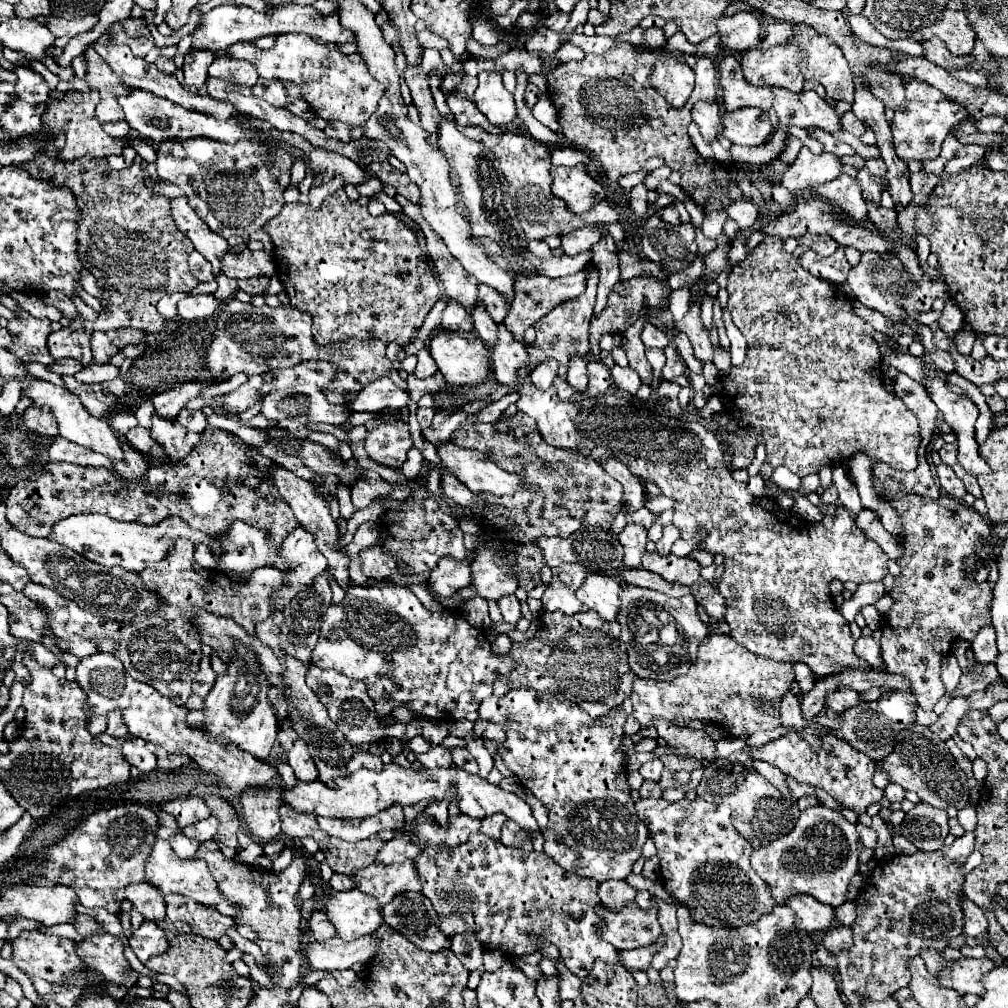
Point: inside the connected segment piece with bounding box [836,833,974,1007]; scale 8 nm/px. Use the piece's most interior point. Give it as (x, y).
(910, 903)

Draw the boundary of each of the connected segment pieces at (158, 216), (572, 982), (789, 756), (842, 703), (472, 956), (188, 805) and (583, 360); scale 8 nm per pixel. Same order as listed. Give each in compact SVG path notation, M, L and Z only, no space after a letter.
M40 153L32 161L22 163L20 167L26 169L36 179L52 179L52 183L66 185L66 187L70 187L70 191L74 191L74 195L78 199L78 207L82 211L82 221L78 227L80 259L82 259L82 265L98 279L98 285L102 289L104 311L98 315L98 319L96 321L78 319L78 321L70 323L68 327L62 327L60 331L50 333L48 335L50 355L54 359L76 357L84 365L88 365L92 361L90 335L96 329L108 331L108 329L120 329L120 327L134 327L134 329L146 331L146 333L158 333L166 321L156 309L156 303L162 299L162 295L174 293L174 291L192 291L198 285L198 279L188 271L188 255L194 251L194 245L182 231L178 231L174 217L172 217L170 199L154 193L152 189L148 189L144 185L138 163L130 165L128 169L114 171L114 169L110 169L106 159L82 157L82 159L74 159L74 161L60 161L60 159Z
M560 957L555 961L558 969L559 997L561 1000L574 1000L578 997L578 977L572 975Z
M830 731L820 735L820 751L812 751L808 741L802 739L800 735L788 733L762 747L750 749L750 755L754 759L762 759L770 765L776 765L786 777L792 777L798 783L806 783L816 789L824 789L828 795L832 795L836 801L840 801L840 805L852 809L856 815L866 813L866 809L870 805L880 803L884 799L884 791L874 787L874 783L872 783L876 763L870 757L854 751L854 747L850 747L850 743L846 743L846 739L840 739Z
M842 687L842 691L834 691L834 695L830 695L830 699L826 699L826 707L832 707L836 713L846 711L850 707L858 707L860 701L860 693L854 689L846 689Z
M458 933L452 937L450 949L456 953L456 957L464 963L468 971L474 971L482 965L482 953L484 947L472 933Z
M182 797L182 799L168 801L164 805L164 811L174 815L180 827L186 827L194 821L210 817L210 807L206 805L206 801L202 797Z
M572 355L570 365L568 365L568 373L566 379L568 383L576 389L576 391L586 391L588 385L588 373L586 373L586 365L588 365L588 357L580 357L580 355Z

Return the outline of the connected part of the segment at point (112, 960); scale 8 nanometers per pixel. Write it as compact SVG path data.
M108 933L102 935L92 935L86 941L78 943L78 951L82 951L82 959L86 959L86 967L94 963L98 971L106 975L106 979L118 983L124 987L124 979L132 975L132 967L128 959L124 957L124 939L114 937Z

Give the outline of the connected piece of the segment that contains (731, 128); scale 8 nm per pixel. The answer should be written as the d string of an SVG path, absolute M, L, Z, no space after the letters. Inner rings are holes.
M742 107L738 111L724 113L722 117L722 135L736 145L762 145L772 133L774 127L768 113L756 107Z

